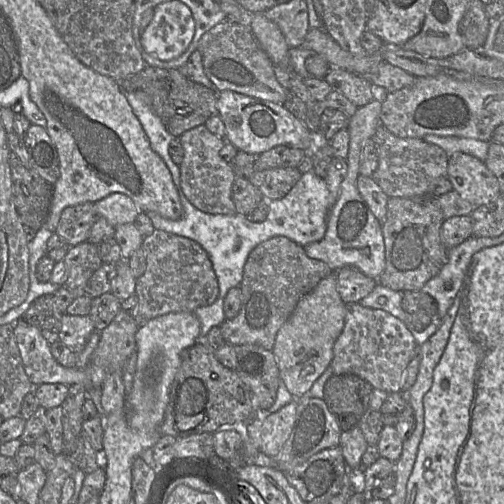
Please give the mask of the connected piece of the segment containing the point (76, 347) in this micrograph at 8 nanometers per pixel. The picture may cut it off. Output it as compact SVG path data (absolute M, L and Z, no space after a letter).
M66 313L60 316L60 321L59 340L75 354L81 353L91 334L96 330L90 316L77 316Z

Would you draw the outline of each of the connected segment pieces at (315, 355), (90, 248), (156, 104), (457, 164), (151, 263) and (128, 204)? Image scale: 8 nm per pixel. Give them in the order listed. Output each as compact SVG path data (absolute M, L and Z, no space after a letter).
M336 272L322 279L300 299L276 335L271 351L277 359L281 380L296 399L307 395L332 362L334 345L343 331L346 316L346 303L340 297L337 284Z
M89 241L69 248L64 263L67 268L65 286L74 297L86 295L85 286L93 273L103 264L98 245Z
M146 66L142 71L118 82L124 93L136 91L145 93L149 97L150 108L174 137L180 137L186 131L204 125L218 112L216 106L218 92L193 82L180 69Z
M456 152L449 158L447 177L453 185L453 190L470 202L474 209L489 204L501 194L498 179L489 170L485 162L463 152Z
M155 229L152 234L144 237L142 247L146 257L145 272L136 279L135 294L138 297L134 319L139 327L149 320L168 313L193 312L201 306L213 304L219 296L219 285L212 262L207 252L196 241Z
M112 193L94 203L99 216L116 227L121 224L134 223L140 213L131 198L122 193Z

